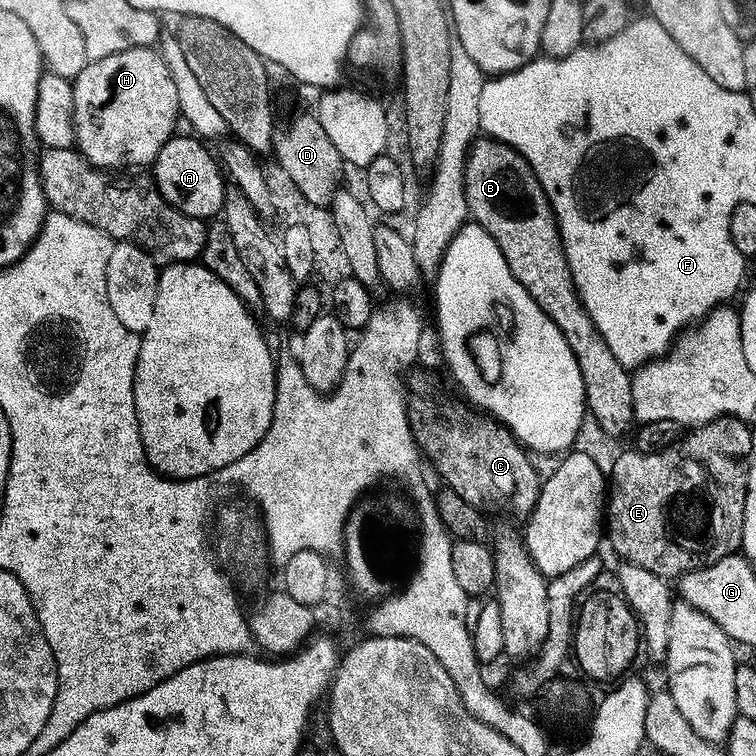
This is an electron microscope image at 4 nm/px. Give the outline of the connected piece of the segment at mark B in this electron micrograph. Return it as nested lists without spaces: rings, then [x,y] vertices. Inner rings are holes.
[[[480,138],[472,145],[464,167],[464,189],[468,215],[502,250],[510,274],[538,302],[538,306],[562,330],[562,338],[570,346],[578,362],[578,370],[584,383],[584,402],[590,416],[608,436],[620,436],[628,427],[633,427],[634,398],[632,397],[632,376],[610,354],[610,346],[598,334],[594,322],[582,306],[580,296],[572,281],[572,271],[568,268],[564,244],[560,240],[560,227],[552,215],[552,206],[539,184],[529,182],[523,188],[518,180],[523,172],[529,171],[528,162],[498,140]]]

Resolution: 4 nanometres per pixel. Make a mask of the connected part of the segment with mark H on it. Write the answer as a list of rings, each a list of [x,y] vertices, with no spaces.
[[[155,47],[122,50],[118,54],[110,54],[110,58],[89,62],[76,75],[72,85],[72,107],[75,147],[89,164],[105,170],[120,170],[125,167],[123,164],[151,165],[164,143],[171,140],[177,131],[176,120],[180,116],[174,79]]]

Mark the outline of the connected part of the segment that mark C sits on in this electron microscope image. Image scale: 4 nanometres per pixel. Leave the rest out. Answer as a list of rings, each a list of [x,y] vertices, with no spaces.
[[[409,371],[406,384],[412,387],[410,399],[407,401],[408,425],[412,427],[412,437],[416,439],[416,447],[420,449],[423,459],[436,467],[436,472],[445,481],[447,488],[454,490],[458,498],[466,498],[470,506],[481,510],[493,505],[505,508],[512,516],[528,518],[538,502],[542,481],[533,464],[533,457],[522,447],[520,441],[509,432],[503,424],[492,416],[481,414],[463,403],[451,404],[448,400],[439,400],[432,393],[432,384],[424,372]]]

